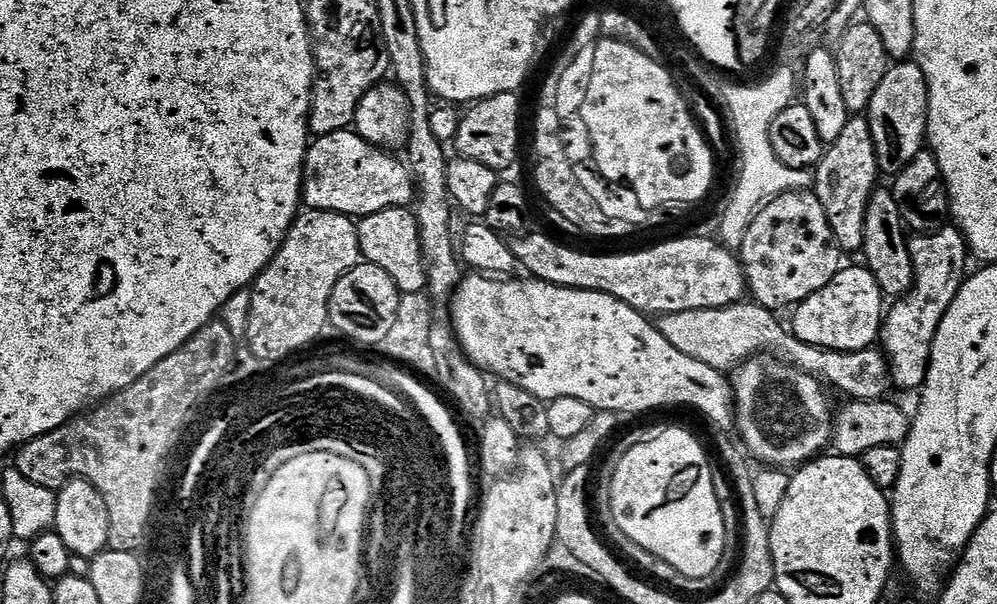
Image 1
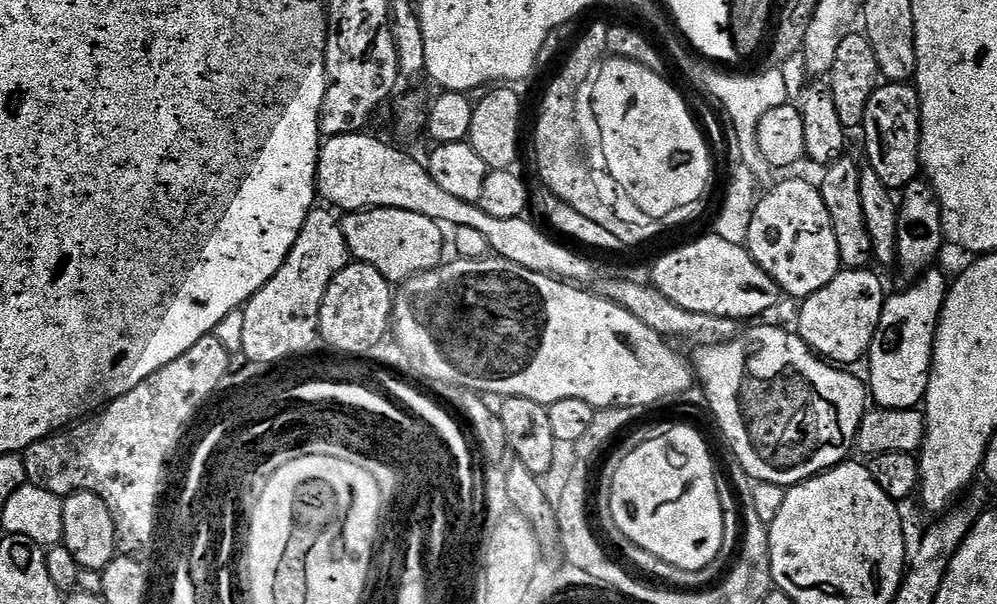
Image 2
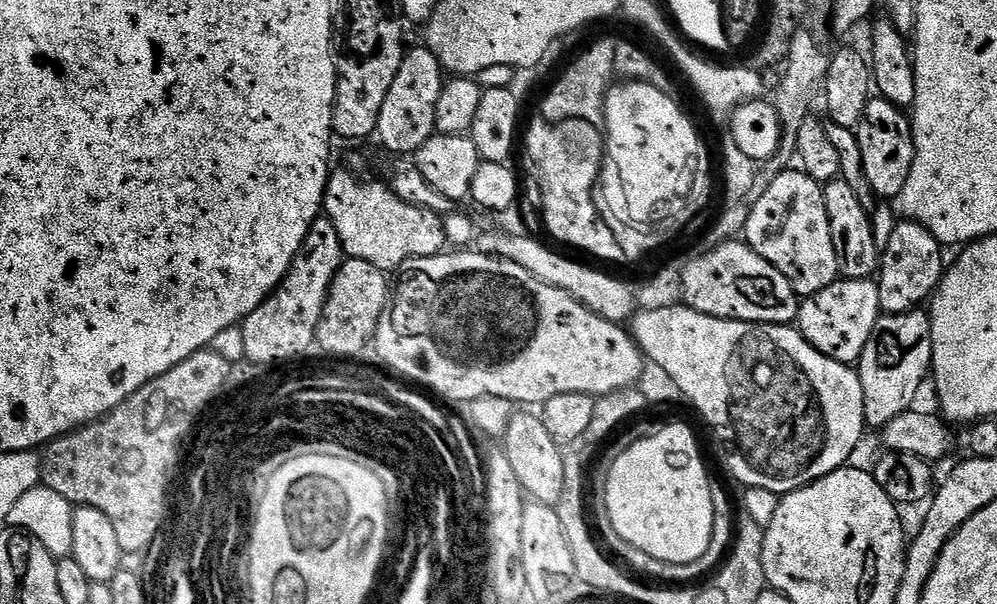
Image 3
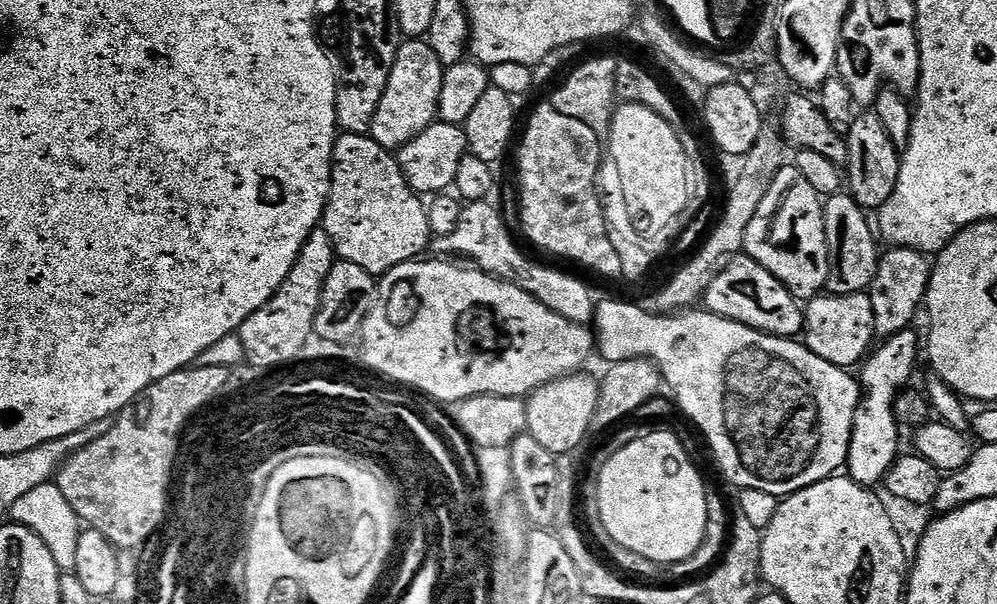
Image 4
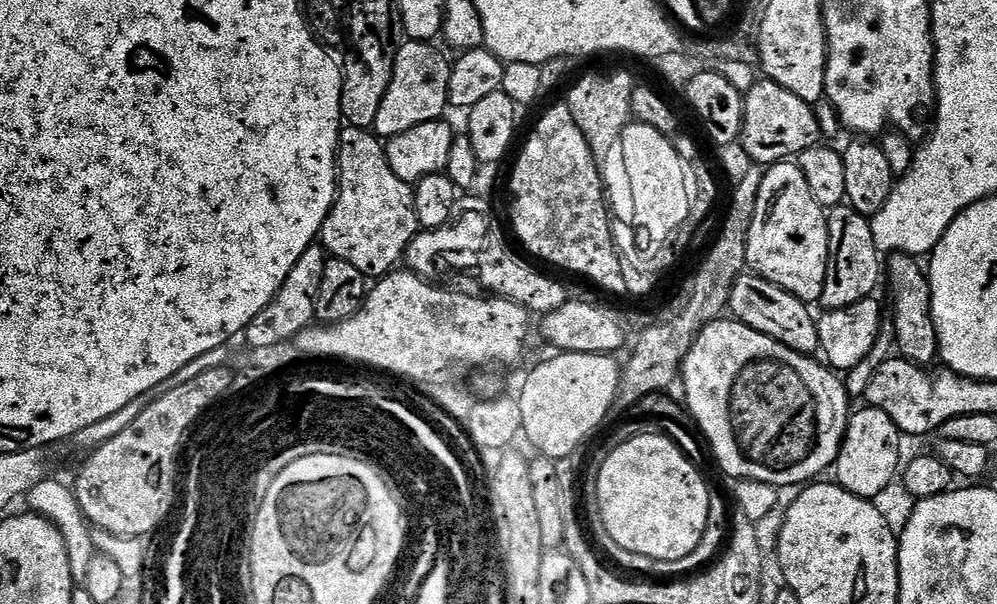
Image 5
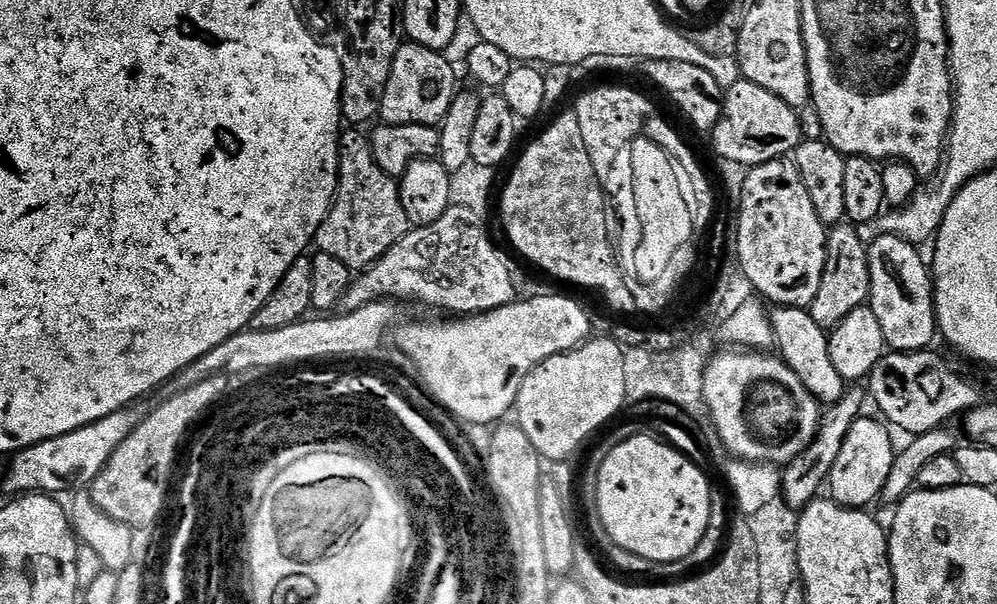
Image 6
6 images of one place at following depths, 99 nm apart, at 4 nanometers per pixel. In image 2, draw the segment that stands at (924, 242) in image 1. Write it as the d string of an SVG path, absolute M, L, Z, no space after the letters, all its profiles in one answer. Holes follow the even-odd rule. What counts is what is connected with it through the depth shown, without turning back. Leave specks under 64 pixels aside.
M930 267L919 279L911 281L905 292L896 292L893 296L891 293L884 301L882 318L878 322L878 330L874 330L874 338L870 342L866 357L866 387L877 408L919 409L923 405L928 389L928 375L932 372L932 347L936 341L936 327L950 287L949 277L944 277L937 268Z

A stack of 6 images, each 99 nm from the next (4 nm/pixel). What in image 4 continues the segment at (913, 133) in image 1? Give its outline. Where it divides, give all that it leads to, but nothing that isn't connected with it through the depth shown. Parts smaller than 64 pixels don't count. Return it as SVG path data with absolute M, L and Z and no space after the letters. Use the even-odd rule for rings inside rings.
M875 111L865 112L868 113L865 116L857 115L846 128L849 148L846 188L850 195L859 202L861 208L879 210L886 202L886 198L890 198L890 194L894 194L894 190L898 186L902 152L890 138L886 126L882 124L882 118L878 118Z

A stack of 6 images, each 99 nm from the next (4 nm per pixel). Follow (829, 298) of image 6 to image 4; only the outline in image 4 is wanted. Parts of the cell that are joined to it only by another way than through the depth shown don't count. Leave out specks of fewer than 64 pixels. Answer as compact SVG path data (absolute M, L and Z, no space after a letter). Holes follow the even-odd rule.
M837 194L827 197L823 201L824 221L828 231L828 249L832 255L832 269L828 275L827 291L834 296L842 294L854 294L855 292L868 292L878 274L882 248L876 245L877 233L874 231L874 224L868 221L869 213L860 207L859 202L850 194Z

